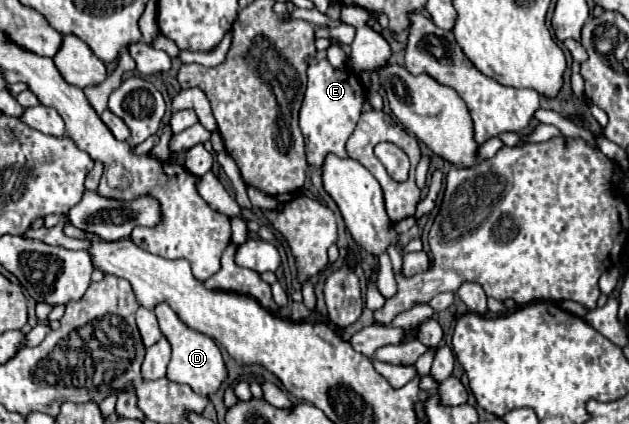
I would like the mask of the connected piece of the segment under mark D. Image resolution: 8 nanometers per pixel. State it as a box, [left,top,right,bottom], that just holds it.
[155,303,227,397]

